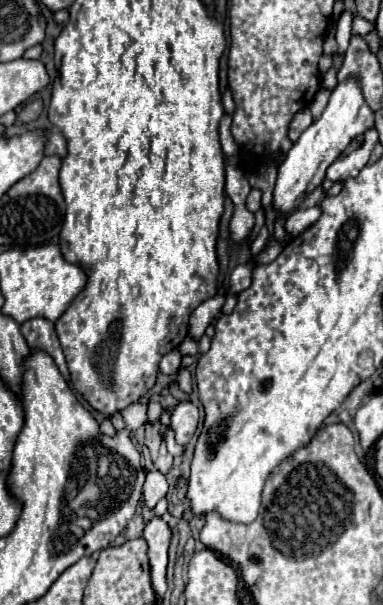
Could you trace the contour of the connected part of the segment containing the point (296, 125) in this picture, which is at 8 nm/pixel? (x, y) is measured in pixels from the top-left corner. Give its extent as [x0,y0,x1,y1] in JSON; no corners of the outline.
[288,108,312,142]

